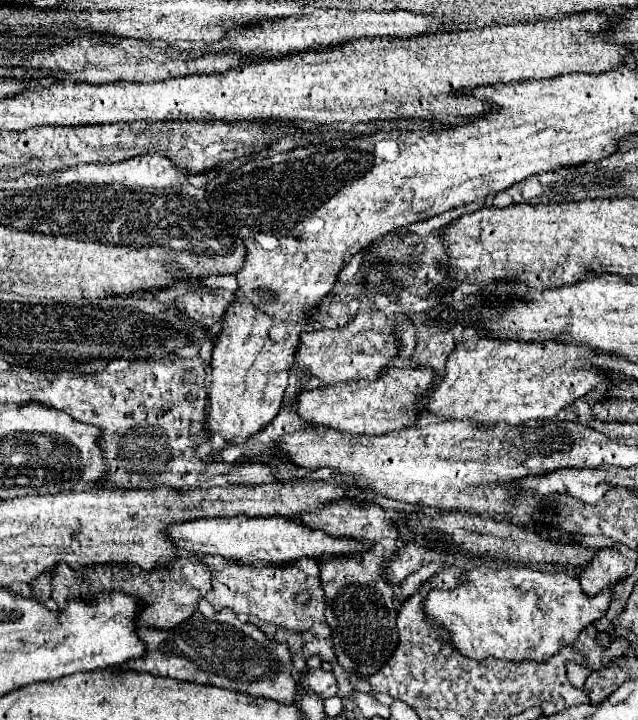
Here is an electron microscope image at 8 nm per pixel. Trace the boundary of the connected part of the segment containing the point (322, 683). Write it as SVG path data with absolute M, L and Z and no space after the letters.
M309 669L309 673L303 679L303 685L321 697L331 697L331 695L337 695L339 691L335 675L323 669Z

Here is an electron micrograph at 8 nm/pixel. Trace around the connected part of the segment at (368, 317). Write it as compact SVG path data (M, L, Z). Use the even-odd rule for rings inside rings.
M359 311L345 327L341 329L323 329L323 331L303 331L299 337L299 347L295 351L295 363L291 367L291 375L301 375L301 371L309 371L315 381L321 385L335 383L351 383L357 379L377 379L379 371L389 367L389 359L397 355L397 339L395 327L387 319L383 311Z

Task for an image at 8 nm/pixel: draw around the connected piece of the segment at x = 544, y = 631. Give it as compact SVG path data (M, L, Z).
M475 567L467 573L463 573L461 587L453 591L431 591L425 597L425 613L429 619L437 621L443 629L449 631L449 641L471 659L485 661L487 657L505 659L513 663L521 661L537 661L545 663L549 657L557 655L565 645L571 645L579 633L585 629L585 625L601 619L607 611L607 605L611 601L611 591L601 591L595 597L589 597L583 589L577 577L571 577L567 573L541 573L533 571L529 567L503 567L503 569L491 569L491 567Z

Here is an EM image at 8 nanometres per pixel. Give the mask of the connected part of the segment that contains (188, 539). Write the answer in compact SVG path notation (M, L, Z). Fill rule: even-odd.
M221 517L221 519L197 519L169 527L171 541L181 551L197 551L201 555L221 555L247 565L281 565L289 559L319 557L319 555L349 555L367 549L355 539L333 539L323 531L297 525L293 519L283 517Z

